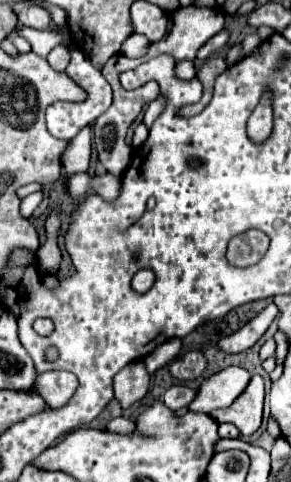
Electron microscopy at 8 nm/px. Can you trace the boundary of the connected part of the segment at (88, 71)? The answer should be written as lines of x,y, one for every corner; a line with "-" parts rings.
72,49
72,61
66,69
66,73
80,83
80,87
88,93
86,101
82,103
68,103
68,101
56,101
46,109
46,123
48,123
48,131
54,137
60,139
72,139
78,135
78,131
86,125
94,123
94,119
98,119
106,109
112,104
112,88
108,85
108,81
102,77
102,73
92,65
92,61
88,59
88,55
80,49

